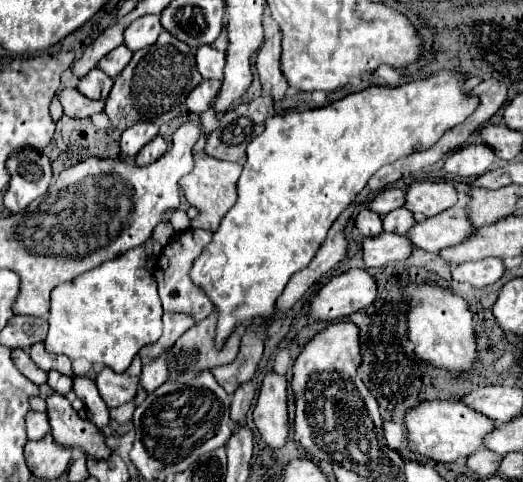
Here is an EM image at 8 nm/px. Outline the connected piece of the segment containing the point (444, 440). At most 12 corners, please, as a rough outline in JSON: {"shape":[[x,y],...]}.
{"shape":[[458,400],[406,410],[410,452],[466,458],[494,422]]}

